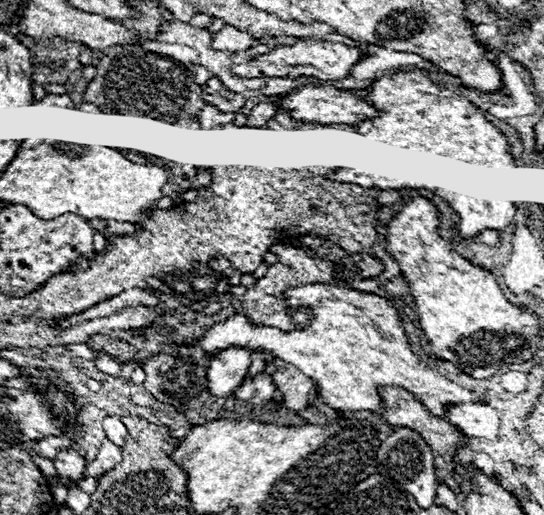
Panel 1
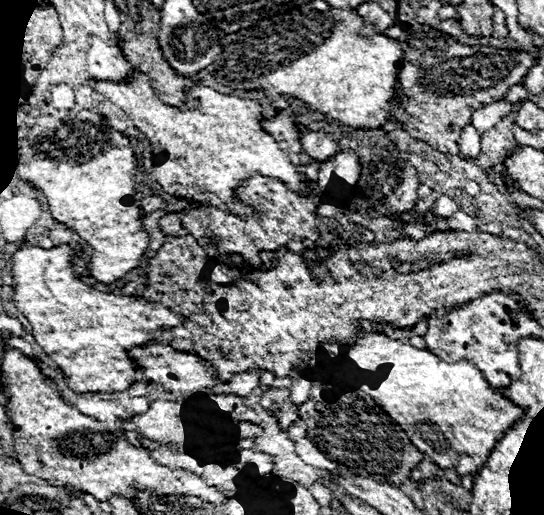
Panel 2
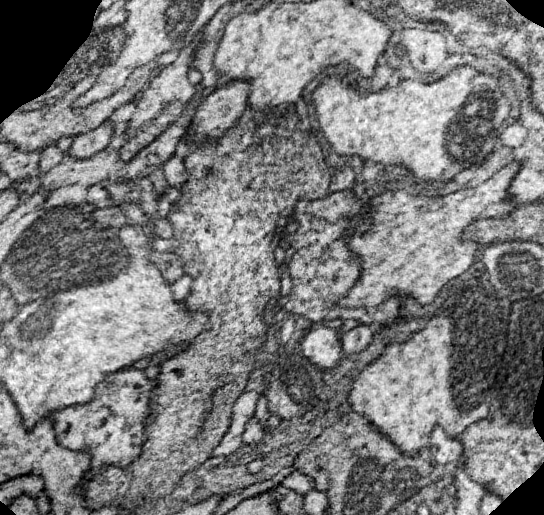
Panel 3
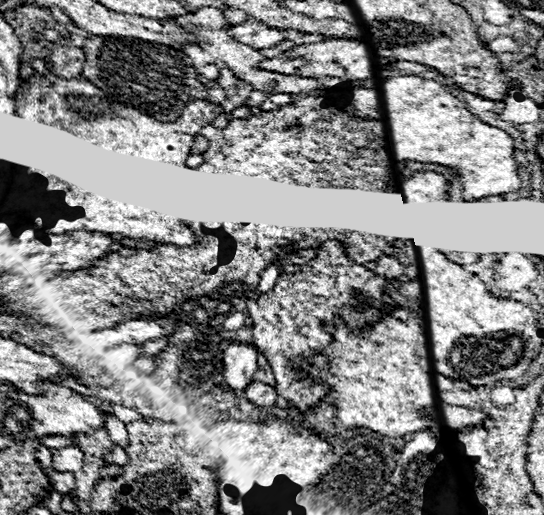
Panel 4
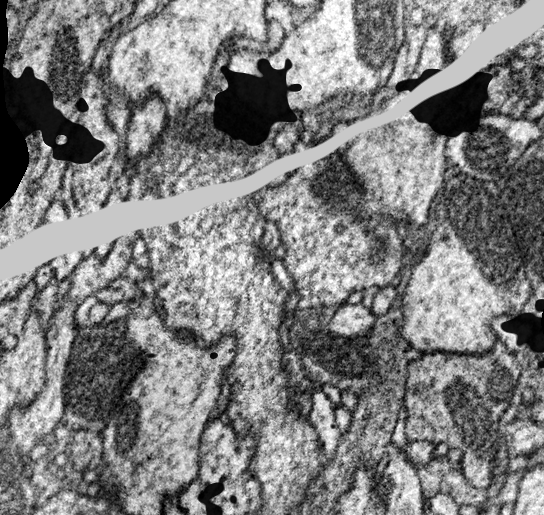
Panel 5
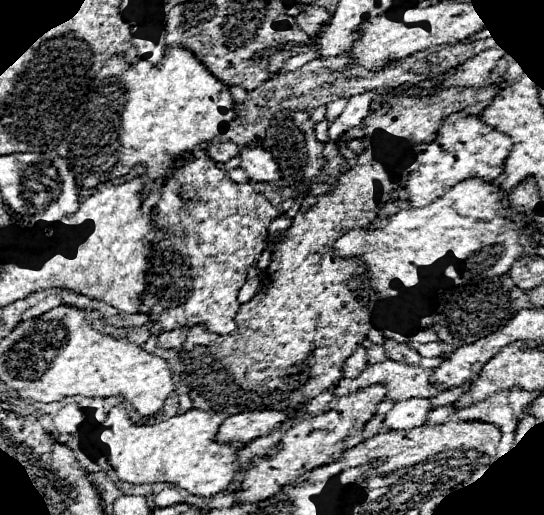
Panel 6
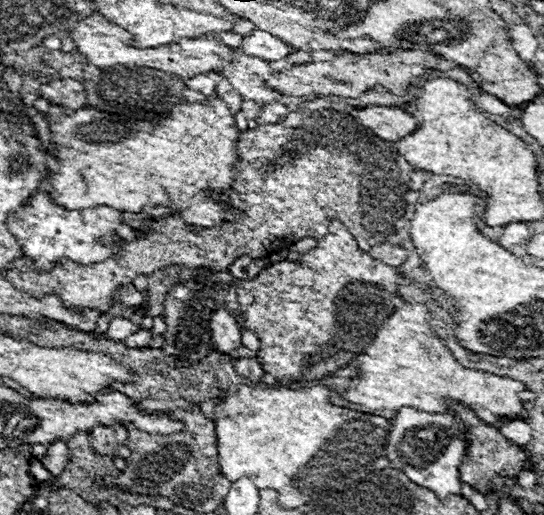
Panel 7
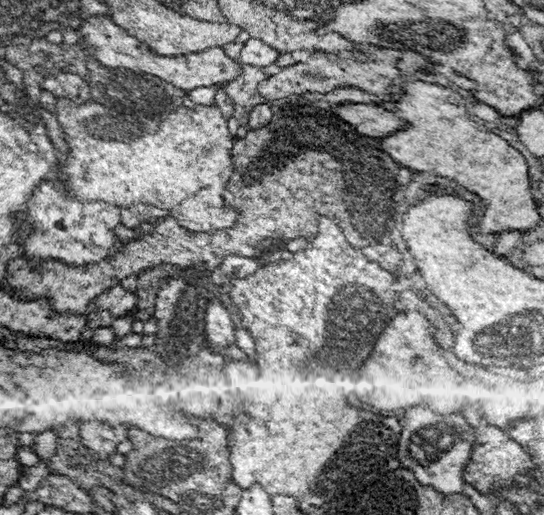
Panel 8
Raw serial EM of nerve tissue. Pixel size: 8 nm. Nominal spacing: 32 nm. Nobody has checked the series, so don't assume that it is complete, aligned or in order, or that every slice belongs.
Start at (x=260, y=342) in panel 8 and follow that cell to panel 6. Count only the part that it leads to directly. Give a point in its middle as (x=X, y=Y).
(x=206, y=237)

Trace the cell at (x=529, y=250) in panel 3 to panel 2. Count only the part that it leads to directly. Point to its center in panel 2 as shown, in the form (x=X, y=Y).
(x=190, y=43)

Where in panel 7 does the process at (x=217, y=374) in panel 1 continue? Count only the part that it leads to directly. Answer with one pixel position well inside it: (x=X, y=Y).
(x=227, y=333)

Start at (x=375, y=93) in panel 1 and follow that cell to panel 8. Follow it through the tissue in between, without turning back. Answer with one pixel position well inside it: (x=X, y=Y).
(x=445, y=142)

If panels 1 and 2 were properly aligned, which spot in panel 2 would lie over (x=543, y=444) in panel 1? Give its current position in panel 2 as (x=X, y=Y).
(x=53, y=19)

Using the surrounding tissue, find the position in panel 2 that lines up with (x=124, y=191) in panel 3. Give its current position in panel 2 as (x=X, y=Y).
(x=280, y=415)

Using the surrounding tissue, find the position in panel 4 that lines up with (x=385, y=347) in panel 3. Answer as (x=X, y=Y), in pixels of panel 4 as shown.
(x=270, y=426)

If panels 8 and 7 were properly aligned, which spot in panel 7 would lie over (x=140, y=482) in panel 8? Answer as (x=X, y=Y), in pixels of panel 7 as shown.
(x=141, y=483)

